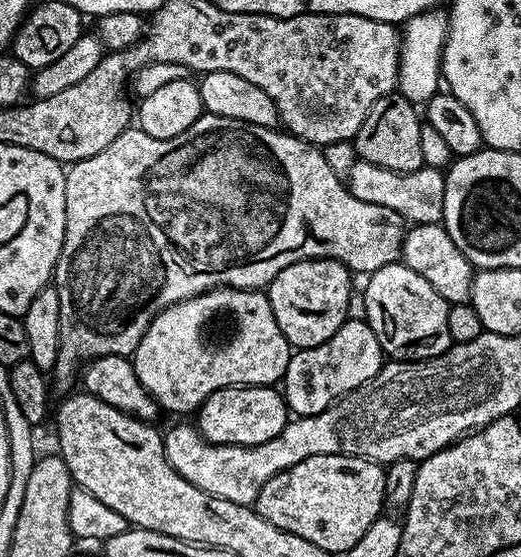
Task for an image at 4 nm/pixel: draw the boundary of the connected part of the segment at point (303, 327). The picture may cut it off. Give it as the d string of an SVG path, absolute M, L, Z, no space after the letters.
M302 260L293 266L285 266L285 270L281 270L277 278L273 278L273 282L267 285L265 291L273 306L273 318L277 318L277 326L281 326L281 334L285 334L292 349L321 346L321 342L337 334L337 330L349 318L347 303L353 291L351 279L351 269L336 260Z

